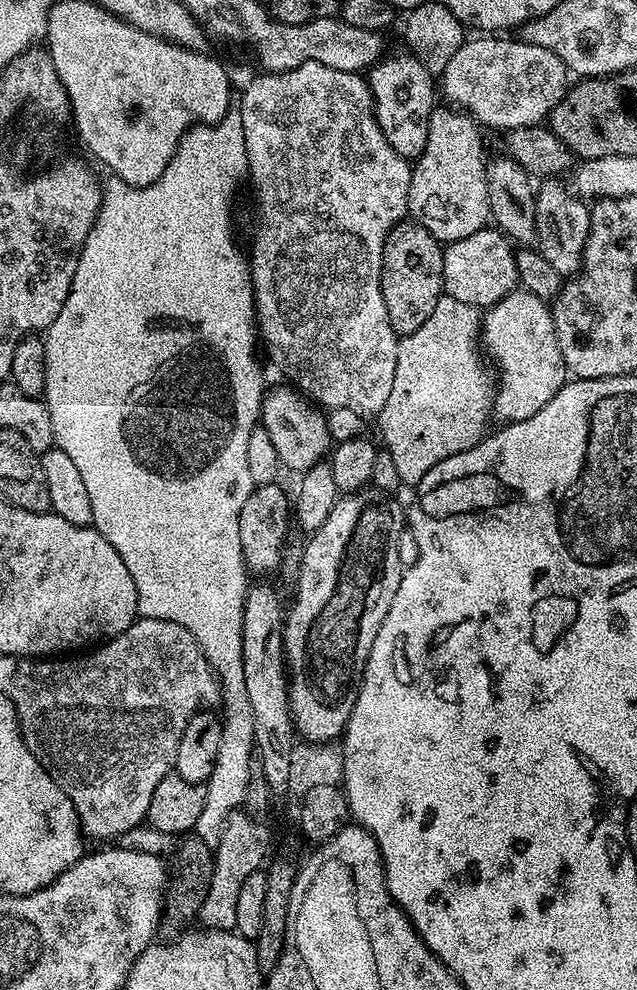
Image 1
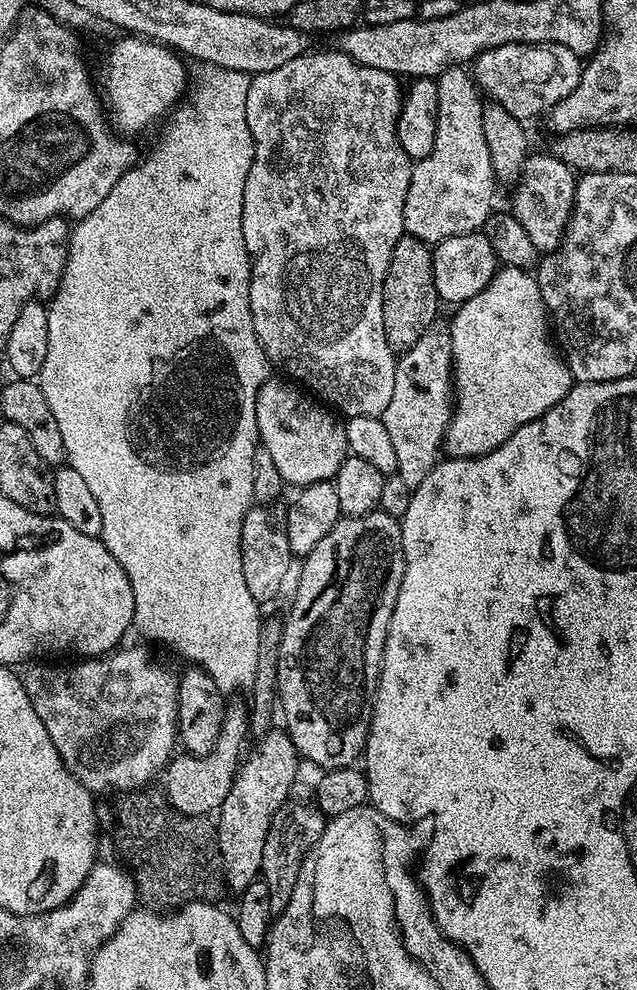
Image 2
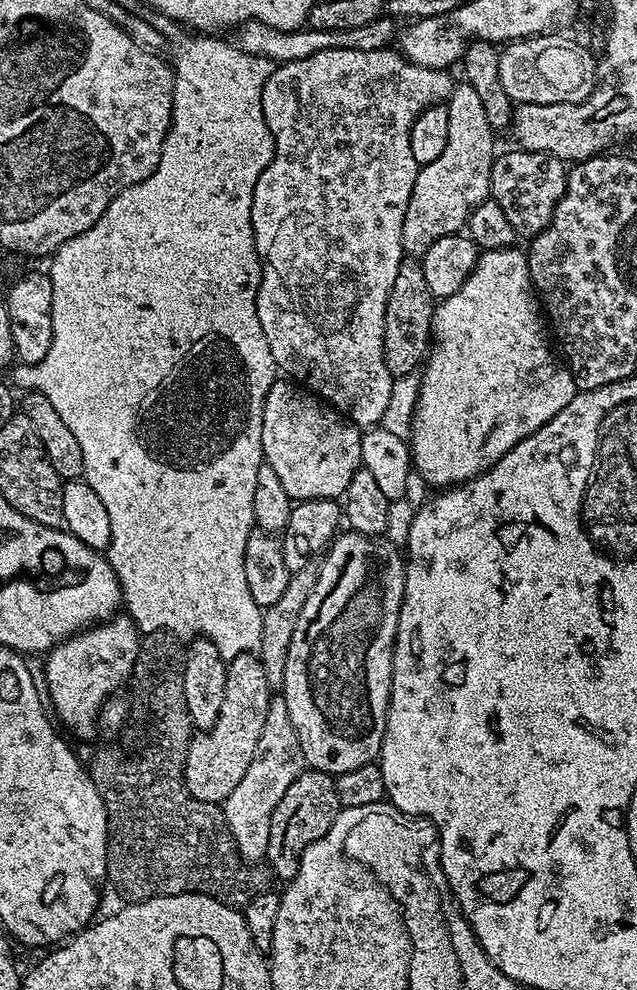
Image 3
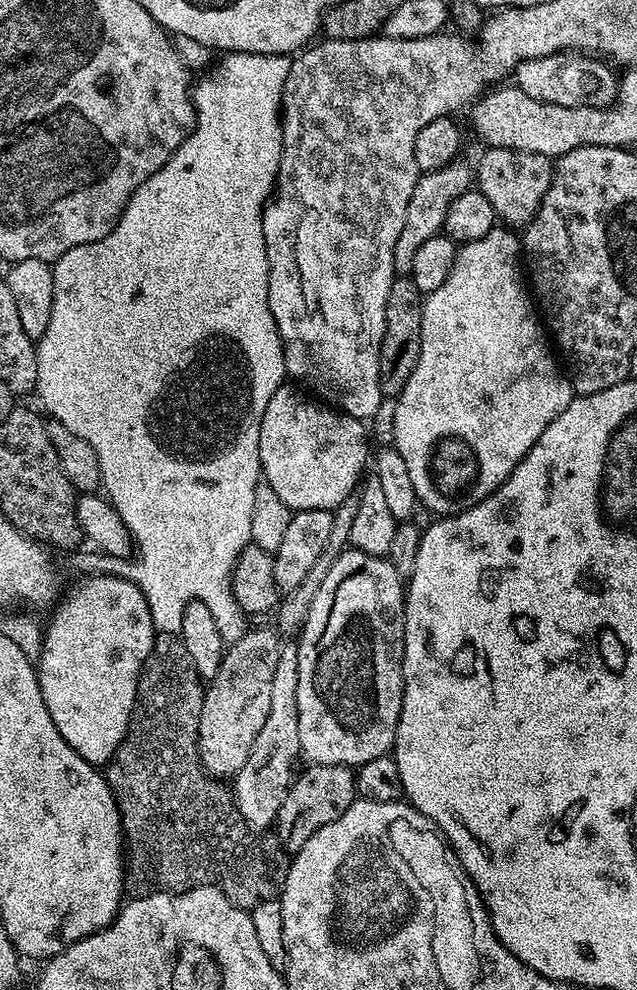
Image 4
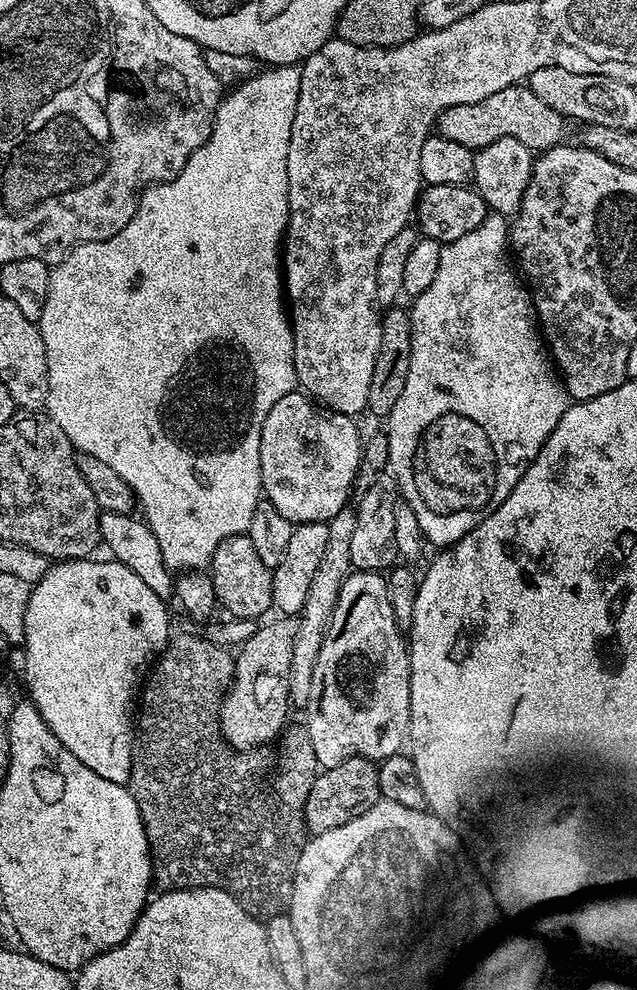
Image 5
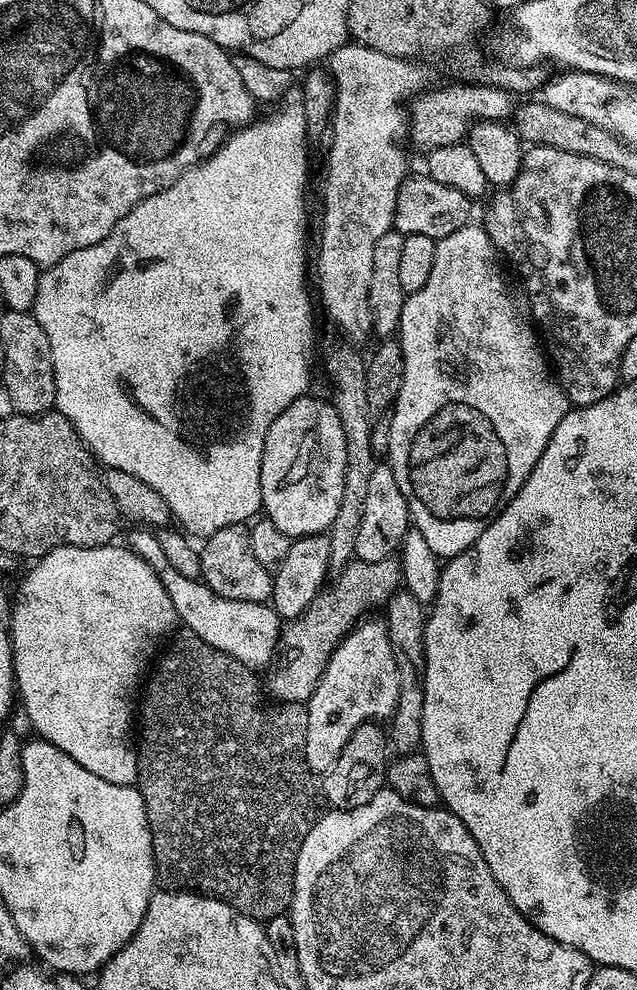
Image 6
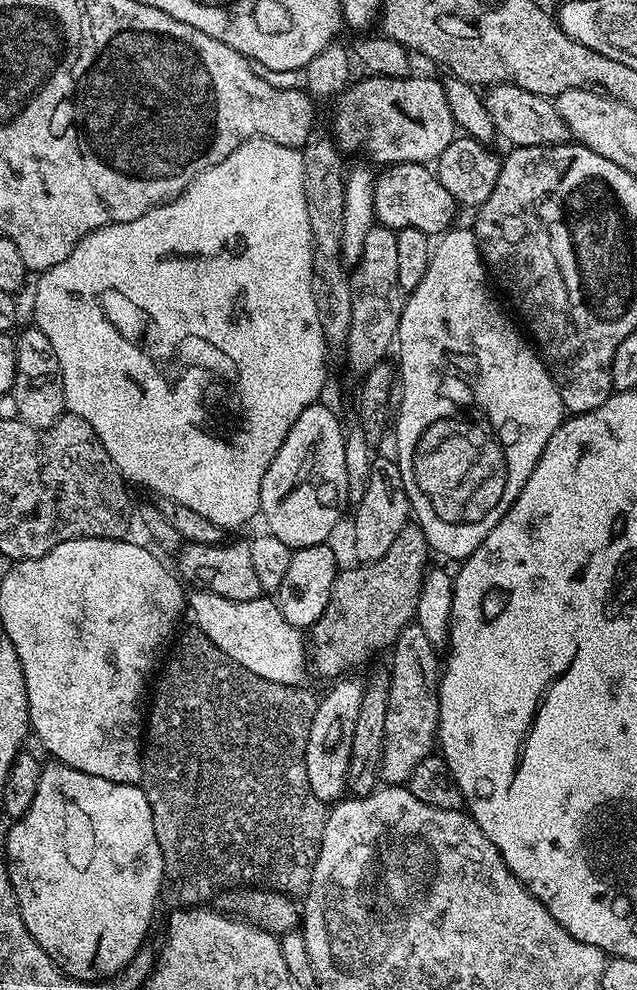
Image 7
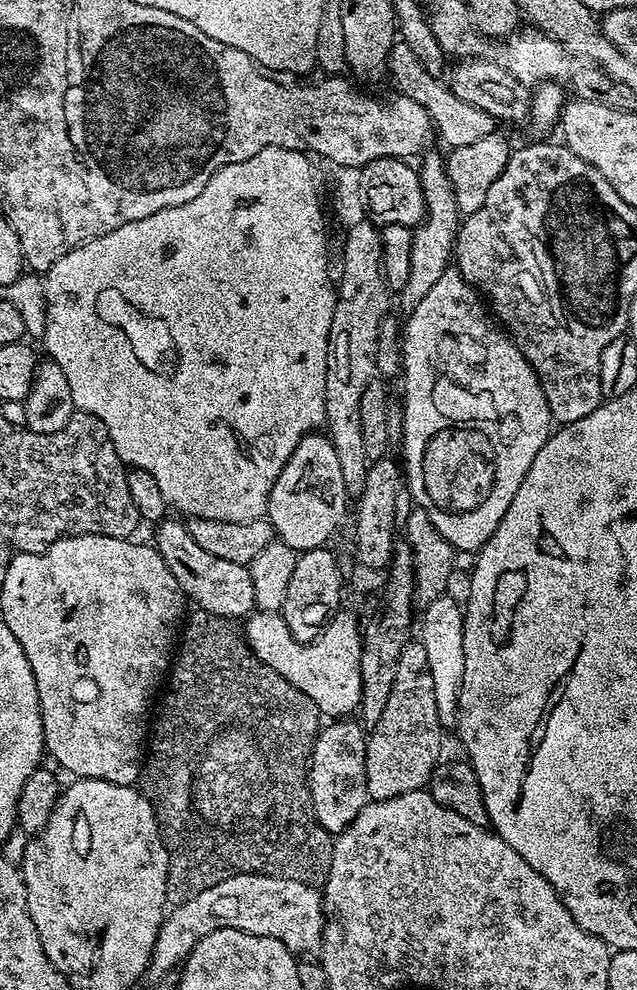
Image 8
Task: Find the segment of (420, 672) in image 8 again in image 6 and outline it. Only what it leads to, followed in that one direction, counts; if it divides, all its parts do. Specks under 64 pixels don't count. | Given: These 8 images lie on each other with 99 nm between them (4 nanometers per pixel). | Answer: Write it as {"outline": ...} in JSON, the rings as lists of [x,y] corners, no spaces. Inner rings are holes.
{"outline":[[[397,590],[388,600],[386,605],[386,623],[388,625],[388,637],[394,649],[394,658],[400,667],[400,693],[398,694],[398,706],[390,717],[390,744],[397,753],[415,753],[420,748],[420,727],[422,726],[422,702],[424,701],[424,689],[421,681],[412,673],[412,656],[404,648],[419,649],[424,642],[424,622],[426,619],[426,605],[418,602],[414,594],[407,590]]]}

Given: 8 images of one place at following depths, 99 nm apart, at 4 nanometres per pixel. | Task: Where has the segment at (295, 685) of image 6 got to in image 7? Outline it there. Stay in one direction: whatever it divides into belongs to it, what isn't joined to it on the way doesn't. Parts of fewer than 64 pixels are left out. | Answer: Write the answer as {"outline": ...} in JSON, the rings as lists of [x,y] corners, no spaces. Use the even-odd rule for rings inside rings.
{"outline":[[[409,522],[402,526],[398,538],[390,545],[390,550],[382,558],[378,558],[369,564],[357,563],[356,568],[348,568],[337,571],[336,581],[330,590],[330,602],[326,602],[326,610],[322,618],[313,624],[310,629],[310,668],[320,676],[341,675],[340,668],[348,668],[351,664],[360,664],[375,654],[376,648],[391,649],[393,642],[398,638],[400,631],[407,624],[416,619],[416,607],[418,606],[418,594],[424,581],[424,573],[430,567],[430,549],[424,531],[419,524]]]}

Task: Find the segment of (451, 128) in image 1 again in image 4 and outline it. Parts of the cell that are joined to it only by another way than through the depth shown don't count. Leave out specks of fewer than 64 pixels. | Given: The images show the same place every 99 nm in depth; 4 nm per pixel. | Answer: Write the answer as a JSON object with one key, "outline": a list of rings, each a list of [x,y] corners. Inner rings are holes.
{"outline":[[[457,158],[452,163],[442,166],[442,170],[434,170],[421,175],[414,186],[414,194],[410,194],[410,206],[406,206],[406,222],[402,222],[402,231],[398,233],[398,242],[394,242],[394,266],[397,273],[411,273],[414,266],[414,253],[418,246],[426,242],[426,238],[441,235],[446,222],[446,210],[462,193],[469,191],[474,184],[474,168],[471,163],[463,164],[463,159]]]}

